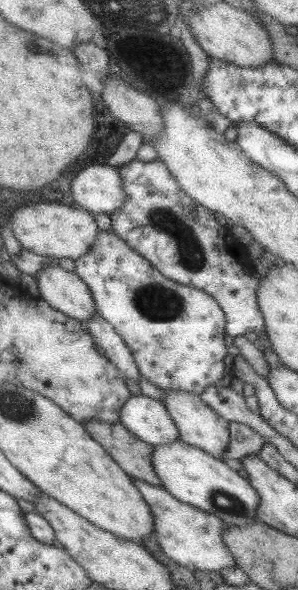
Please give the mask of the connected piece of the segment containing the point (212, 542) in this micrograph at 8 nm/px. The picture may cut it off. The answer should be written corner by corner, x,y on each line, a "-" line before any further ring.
132,477
132,481
150,508
153,515
154,536
167,558
193,570
213,571
219,574
225,566
236,566
234,556
222,539
222,532
227,528
224,520
177,500
163,487
144,483
135,477

